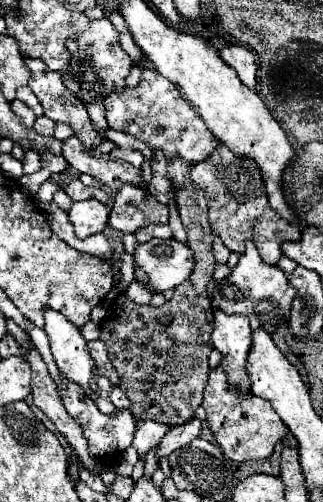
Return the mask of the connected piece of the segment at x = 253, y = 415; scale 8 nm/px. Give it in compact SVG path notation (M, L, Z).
M220 366L210 370L202 406L208 414L206 422L210 430L214 432L216 442L220 444L224 454L236 462L268 458L276 442L288 432L288 428L282 424L282 420L278 418L278 414L272 410L272 406L266 400L256 398L254 394L248 394L244 400L238 398L236 390L226 382L224 370Z

